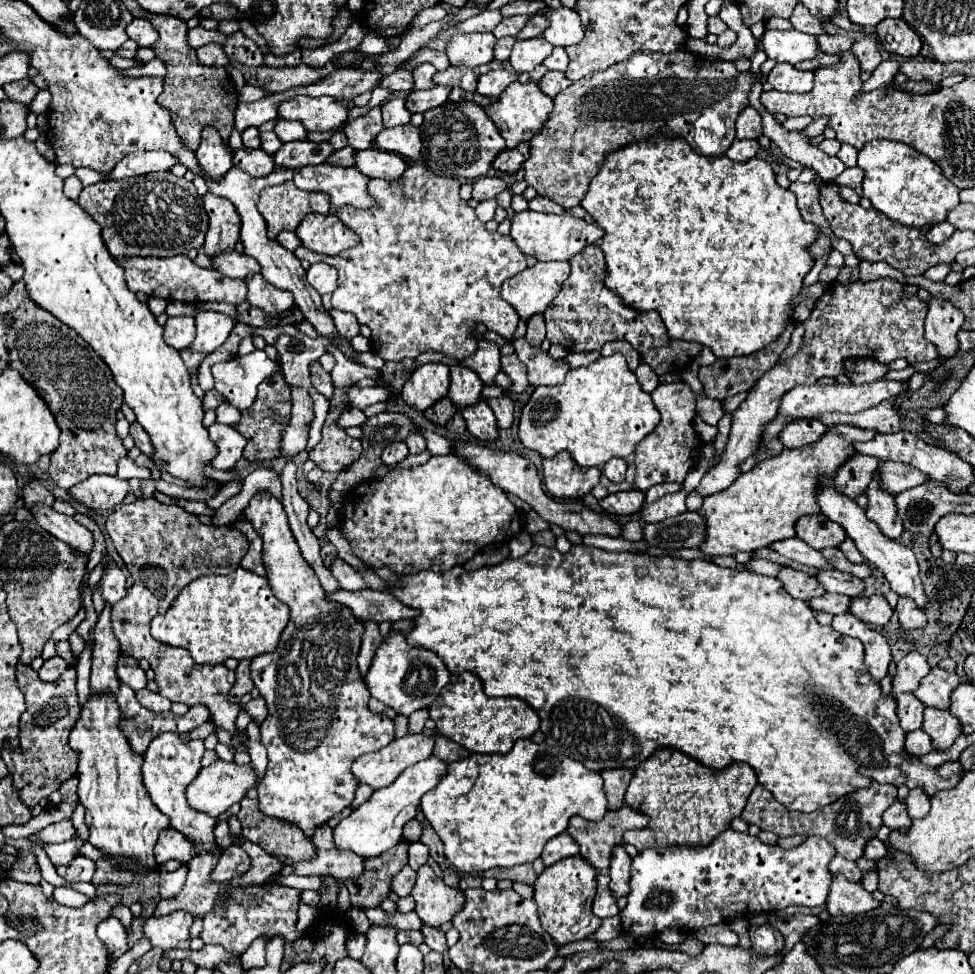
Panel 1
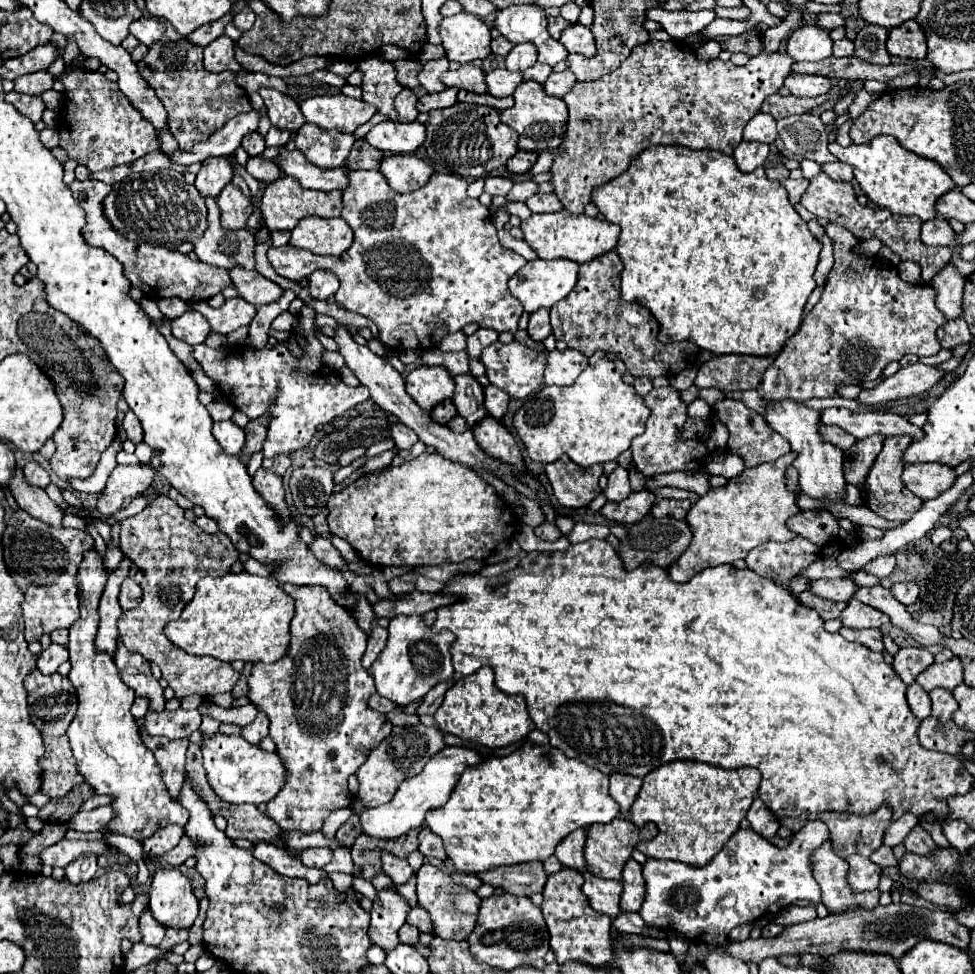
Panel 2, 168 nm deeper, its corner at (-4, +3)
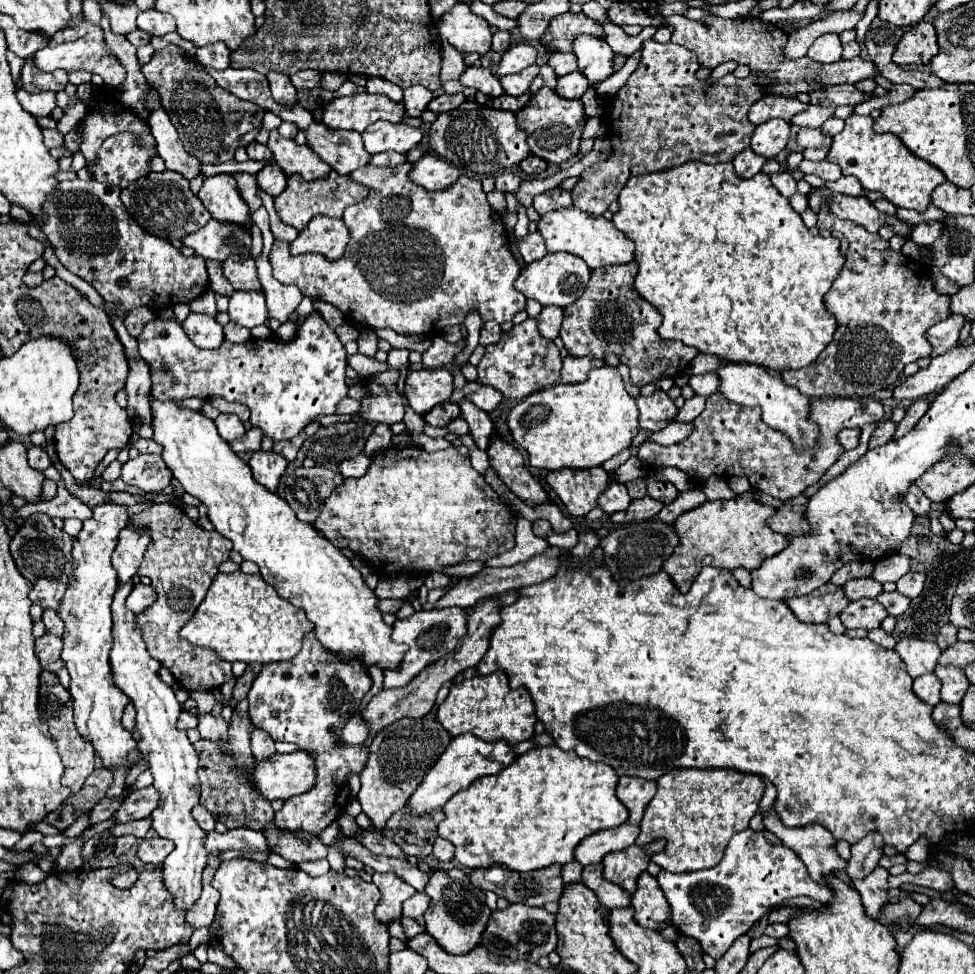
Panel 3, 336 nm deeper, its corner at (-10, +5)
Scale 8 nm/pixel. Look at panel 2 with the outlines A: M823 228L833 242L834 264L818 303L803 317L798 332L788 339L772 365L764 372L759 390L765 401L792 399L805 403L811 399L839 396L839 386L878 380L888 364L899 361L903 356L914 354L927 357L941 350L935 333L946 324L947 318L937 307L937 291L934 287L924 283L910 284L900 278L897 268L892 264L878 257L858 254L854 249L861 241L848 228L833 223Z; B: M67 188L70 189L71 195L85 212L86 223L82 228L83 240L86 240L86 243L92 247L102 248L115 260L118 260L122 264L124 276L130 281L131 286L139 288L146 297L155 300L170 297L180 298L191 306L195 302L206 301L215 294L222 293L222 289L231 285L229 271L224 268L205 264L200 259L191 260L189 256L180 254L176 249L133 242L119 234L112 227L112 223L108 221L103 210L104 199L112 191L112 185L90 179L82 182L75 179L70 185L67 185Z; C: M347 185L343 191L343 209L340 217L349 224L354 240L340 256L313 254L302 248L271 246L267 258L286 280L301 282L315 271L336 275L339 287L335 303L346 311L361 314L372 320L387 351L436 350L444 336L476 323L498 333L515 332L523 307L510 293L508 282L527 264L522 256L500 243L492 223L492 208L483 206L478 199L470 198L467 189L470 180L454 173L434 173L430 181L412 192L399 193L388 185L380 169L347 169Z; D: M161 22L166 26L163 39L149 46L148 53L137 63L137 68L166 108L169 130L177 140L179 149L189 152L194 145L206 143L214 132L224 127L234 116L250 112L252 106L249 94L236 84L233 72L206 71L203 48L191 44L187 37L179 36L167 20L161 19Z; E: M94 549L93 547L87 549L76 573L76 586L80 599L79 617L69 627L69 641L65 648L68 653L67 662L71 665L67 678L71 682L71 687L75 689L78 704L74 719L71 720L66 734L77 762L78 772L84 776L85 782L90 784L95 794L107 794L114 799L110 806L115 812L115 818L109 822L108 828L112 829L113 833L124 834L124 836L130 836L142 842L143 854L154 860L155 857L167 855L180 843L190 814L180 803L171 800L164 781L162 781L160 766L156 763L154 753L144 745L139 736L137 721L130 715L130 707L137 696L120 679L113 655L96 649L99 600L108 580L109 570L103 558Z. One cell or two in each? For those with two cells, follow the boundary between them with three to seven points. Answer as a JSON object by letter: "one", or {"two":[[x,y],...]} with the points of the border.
{"A":"one","B":"one","C":"one","D":"one","E":{"two":[[183,827],[176,823],[170,823],[160,827],[141,841]]}}

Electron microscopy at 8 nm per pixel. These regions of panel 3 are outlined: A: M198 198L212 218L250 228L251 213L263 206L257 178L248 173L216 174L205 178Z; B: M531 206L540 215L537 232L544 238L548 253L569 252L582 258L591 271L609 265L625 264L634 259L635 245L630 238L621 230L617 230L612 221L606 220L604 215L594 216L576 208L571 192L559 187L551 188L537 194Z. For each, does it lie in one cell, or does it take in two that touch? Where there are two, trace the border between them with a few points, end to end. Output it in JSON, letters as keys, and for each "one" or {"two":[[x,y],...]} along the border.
{"A":{"two":[[234,175],[237,192],[250,213]]},"B":{"two":[[572,205],[553,209],[540,217]]}}

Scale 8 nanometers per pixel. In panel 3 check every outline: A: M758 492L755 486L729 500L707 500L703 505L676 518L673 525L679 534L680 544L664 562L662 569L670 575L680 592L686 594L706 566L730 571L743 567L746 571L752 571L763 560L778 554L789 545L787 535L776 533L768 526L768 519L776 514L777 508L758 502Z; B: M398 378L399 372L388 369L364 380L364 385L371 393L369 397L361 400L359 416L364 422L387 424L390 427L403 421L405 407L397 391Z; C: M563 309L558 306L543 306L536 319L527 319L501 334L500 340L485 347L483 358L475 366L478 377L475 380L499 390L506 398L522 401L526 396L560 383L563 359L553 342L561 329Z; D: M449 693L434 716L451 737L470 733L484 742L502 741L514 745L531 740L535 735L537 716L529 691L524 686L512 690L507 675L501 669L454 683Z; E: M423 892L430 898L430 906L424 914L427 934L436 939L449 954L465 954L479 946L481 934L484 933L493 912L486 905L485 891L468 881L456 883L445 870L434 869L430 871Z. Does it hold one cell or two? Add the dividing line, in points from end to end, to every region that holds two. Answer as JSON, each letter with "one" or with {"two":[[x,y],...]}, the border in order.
{"A":"one","B":"one","C":{"two":[[536,319],[539,333],[552,340]]},"D":"one","E":"one"}

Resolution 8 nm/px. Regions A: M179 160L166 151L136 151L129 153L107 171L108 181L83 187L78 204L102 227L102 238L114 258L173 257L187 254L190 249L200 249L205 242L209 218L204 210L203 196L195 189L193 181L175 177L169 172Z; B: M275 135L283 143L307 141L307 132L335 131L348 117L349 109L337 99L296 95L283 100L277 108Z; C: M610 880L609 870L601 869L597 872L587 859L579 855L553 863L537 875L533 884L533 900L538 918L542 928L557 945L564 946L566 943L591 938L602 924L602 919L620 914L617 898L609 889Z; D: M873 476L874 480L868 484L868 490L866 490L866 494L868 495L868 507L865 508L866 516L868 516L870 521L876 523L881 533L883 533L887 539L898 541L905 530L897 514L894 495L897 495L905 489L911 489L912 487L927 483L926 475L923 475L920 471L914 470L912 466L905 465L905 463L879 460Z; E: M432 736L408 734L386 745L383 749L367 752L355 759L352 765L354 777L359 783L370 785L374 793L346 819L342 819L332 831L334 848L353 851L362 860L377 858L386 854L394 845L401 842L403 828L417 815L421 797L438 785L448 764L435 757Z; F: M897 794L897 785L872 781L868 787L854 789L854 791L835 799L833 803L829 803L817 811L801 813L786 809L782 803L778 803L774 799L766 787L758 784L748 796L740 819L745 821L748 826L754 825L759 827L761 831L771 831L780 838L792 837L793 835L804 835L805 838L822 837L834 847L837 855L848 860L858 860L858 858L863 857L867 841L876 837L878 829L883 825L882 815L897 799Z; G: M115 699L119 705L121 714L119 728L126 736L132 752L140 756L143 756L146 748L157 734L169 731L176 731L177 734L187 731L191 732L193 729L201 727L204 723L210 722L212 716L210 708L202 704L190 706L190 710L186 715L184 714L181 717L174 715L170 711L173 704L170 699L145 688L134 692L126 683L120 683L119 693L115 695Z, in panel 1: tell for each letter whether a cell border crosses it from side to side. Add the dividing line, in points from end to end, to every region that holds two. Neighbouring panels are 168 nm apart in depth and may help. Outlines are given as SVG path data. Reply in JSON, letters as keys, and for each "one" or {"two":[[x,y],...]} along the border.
{"A":{"two":[[168,171],[153,171],[108,181]]},"B":{"two":[[278,118],[297,120],[306,132]]},"C":{"two":[[597,872],[596,889],[592,899],[591,911],[601,920]]},"D":{"two":[[874,478],[880,488],[886,493],[893,495]]},"E":{"two":[[433,754],[408,766],[390,784],[375,790]]},"F":"one","G":{"two":[[135,692],[135,698],[149,710],[154,712],[169,711]]}}

